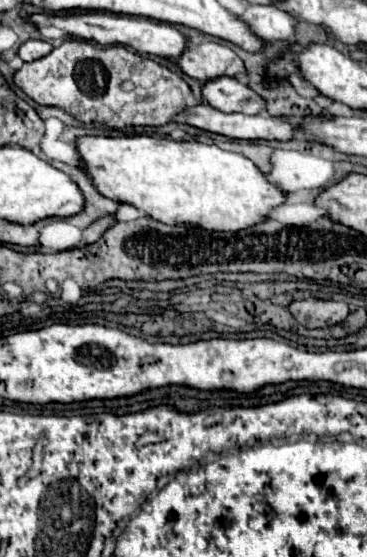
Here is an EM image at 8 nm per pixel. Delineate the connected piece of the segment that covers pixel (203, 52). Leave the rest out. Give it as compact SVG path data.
M187 40L187 50L183 50L183 58L175 58L175 64L199 82L245 72L241 58L231 48L217 42L195 44Z

